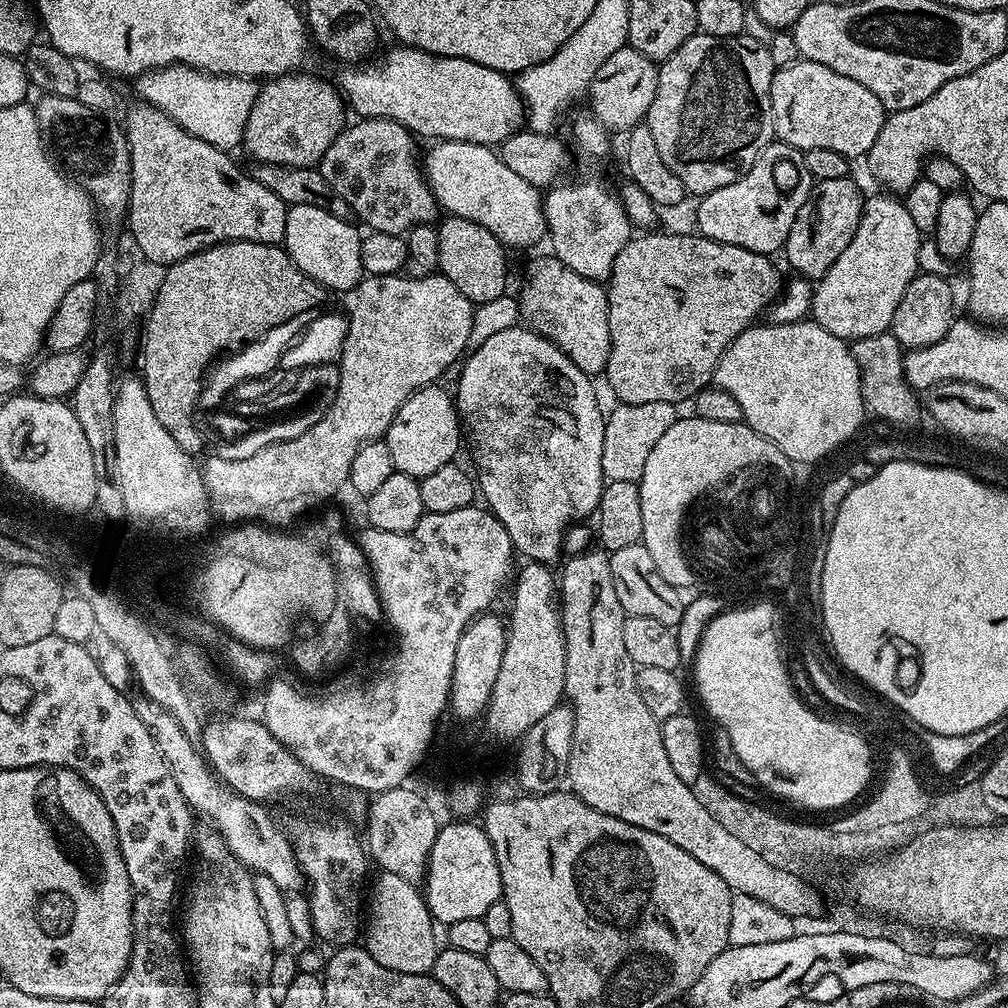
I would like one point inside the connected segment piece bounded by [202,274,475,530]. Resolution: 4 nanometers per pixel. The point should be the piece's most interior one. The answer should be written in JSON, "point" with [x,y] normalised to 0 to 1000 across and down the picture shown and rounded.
{"point":[400,328]}

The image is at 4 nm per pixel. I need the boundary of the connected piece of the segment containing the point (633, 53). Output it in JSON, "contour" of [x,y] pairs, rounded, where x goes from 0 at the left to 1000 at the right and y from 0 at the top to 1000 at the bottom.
{"contour":[[[626,46],[605,54],[593,73],[589,73],[581,92],[581,100],[587,106],[584,107],[586,114],[607,133],[621,133],[631,123],[640,122],[645,101],[649,101],[649,93],[653,89],[654,72],[652,61],[641,58],[641,54]]]}

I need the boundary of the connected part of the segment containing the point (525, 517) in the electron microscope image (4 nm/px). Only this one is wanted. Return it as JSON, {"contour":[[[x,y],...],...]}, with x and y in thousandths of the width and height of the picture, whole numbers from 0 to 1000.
{"contour":[[[513,323],[499,327],[483,336],[478,343],[463,350],[459,358],[460,366],[456,369],[456,378],[450,384],[450,396],[452,408],[456,410],[459,424],[462,426],[462,437],[468,439],[468,456],[472,459],[470,472],[474,477],[474,488],[479,499],[486,505],[488,511],[502,522],[502,530],[506,530],[509,545],[516,548],[528,558],[548,558],[553,551],[557,551],[560,542],[560,532],[568,520],[586,513],[591,503],[595,500],[597,486],[600,482],[599,467],[597,466],[597,435],[599,434],[600,410],[595,410],[595,397],[591,394],[591,385],[588,374],[581,372],[573,363],[569,363],[567,356],[558,348],[555,343],[537,333],[535,329],[529,329],[523,323]]]}

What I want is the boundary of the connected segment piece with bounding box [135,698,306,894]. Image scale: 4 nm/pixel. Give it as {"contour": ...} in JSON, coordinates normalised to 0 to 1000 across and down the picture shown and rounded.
{"contour":[[[146,692],[134,695],[137,712],[141,712],[141,720],[149,724],[161,752],[169,760],[169,768],[173,768],[173,776],[177,776],[177,784],[191,807],[203,810],[209,820],[224,835],[224,839],[232,847],[232,851],[241,857],[247,865],[257,867],[272,874],[283,887],[301,886],[304,881],[302,864],[290,842],[289,834],[276,818],[270,814],[261,797],[246,794],[230,785],[225,778],[212,769],[210,762],[203,754],[195,739],[182,727],[177,716],[157,696]]]}

